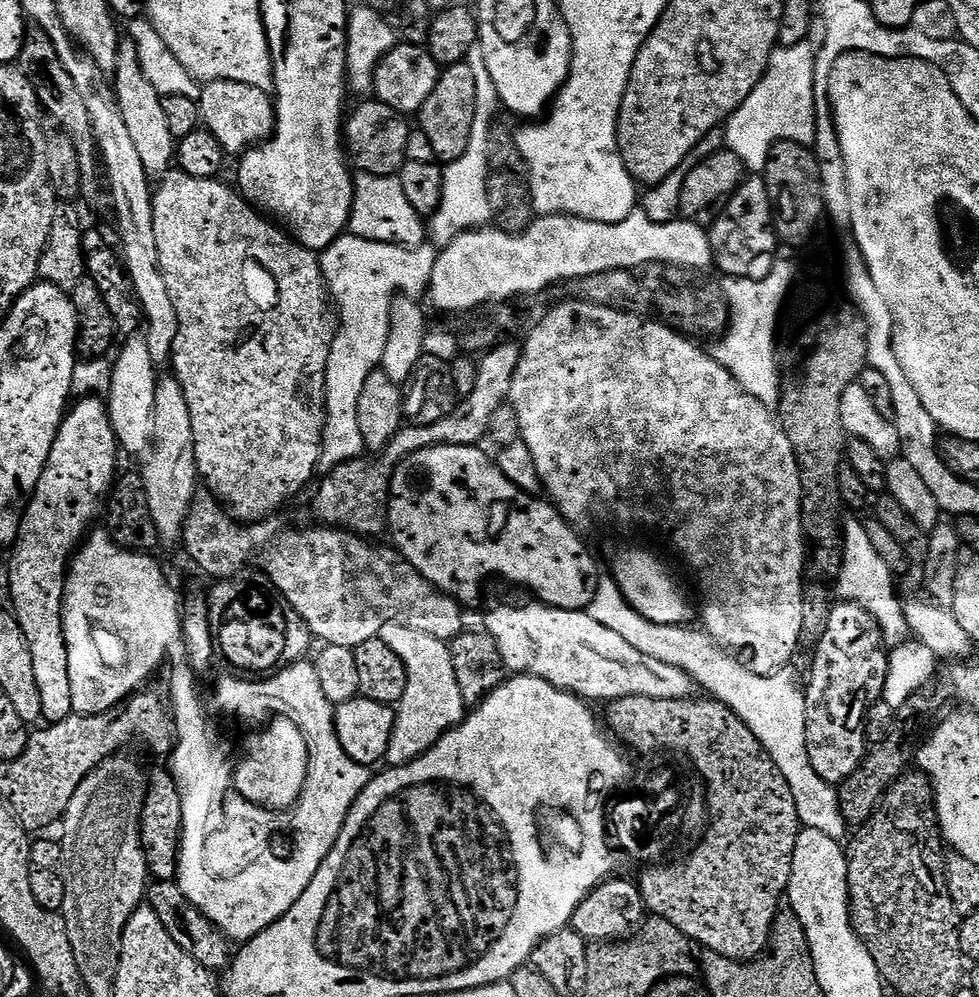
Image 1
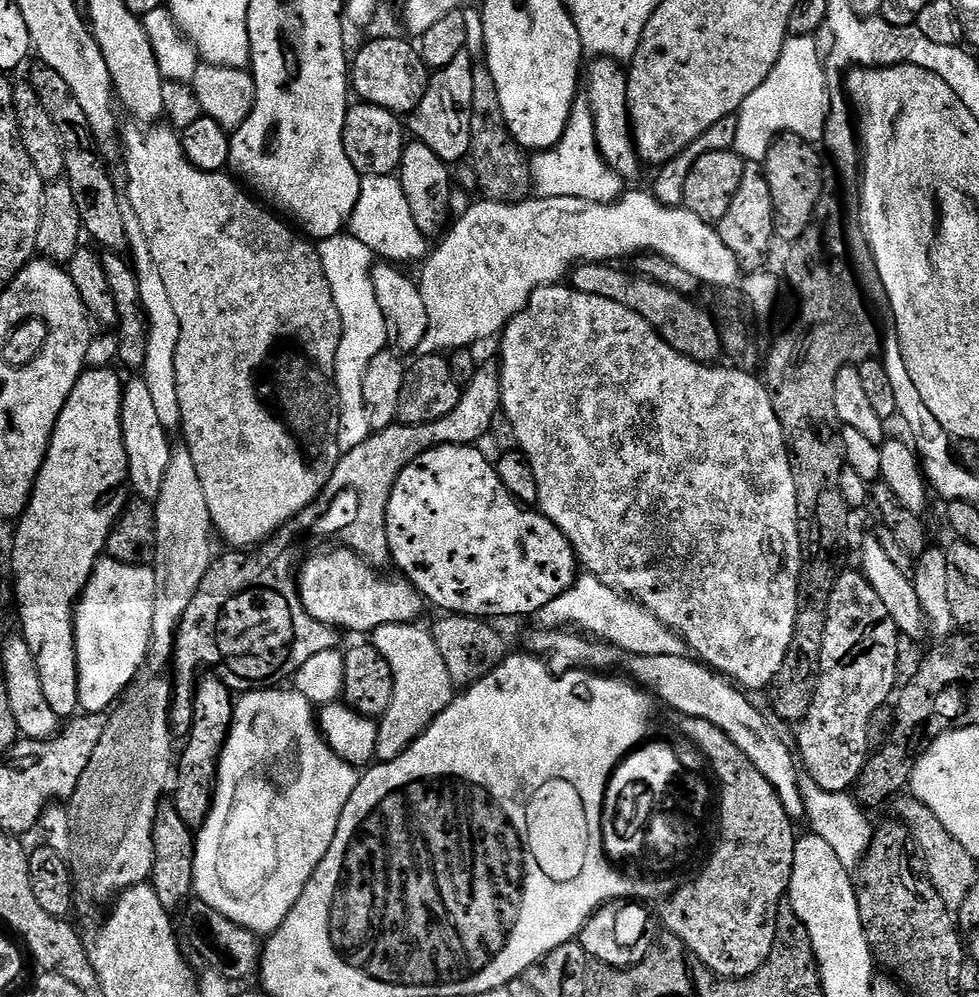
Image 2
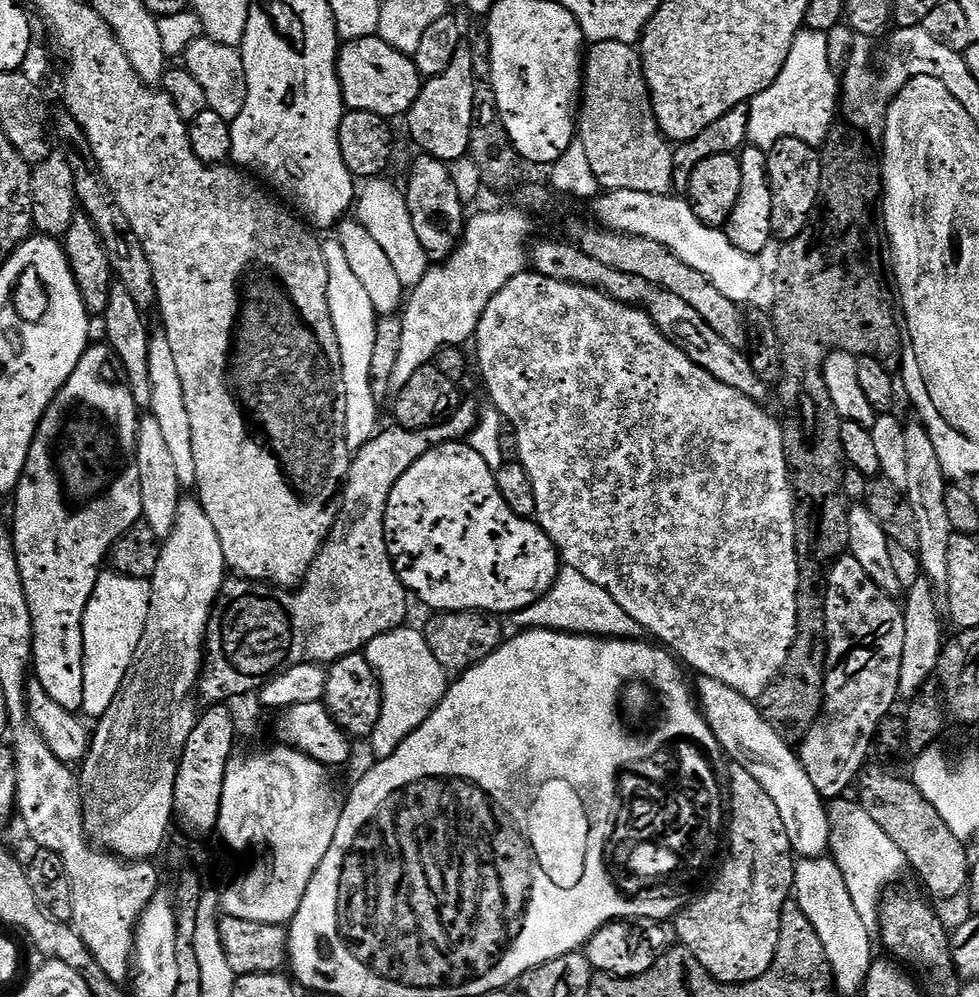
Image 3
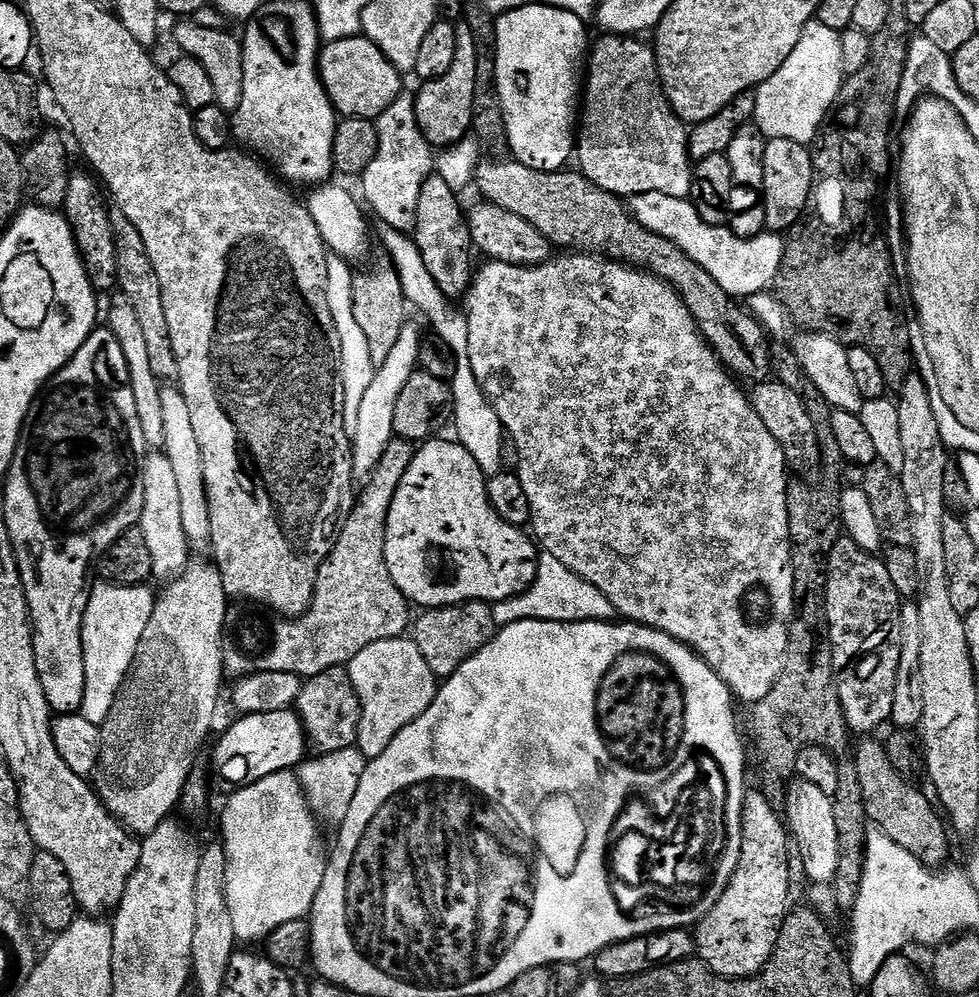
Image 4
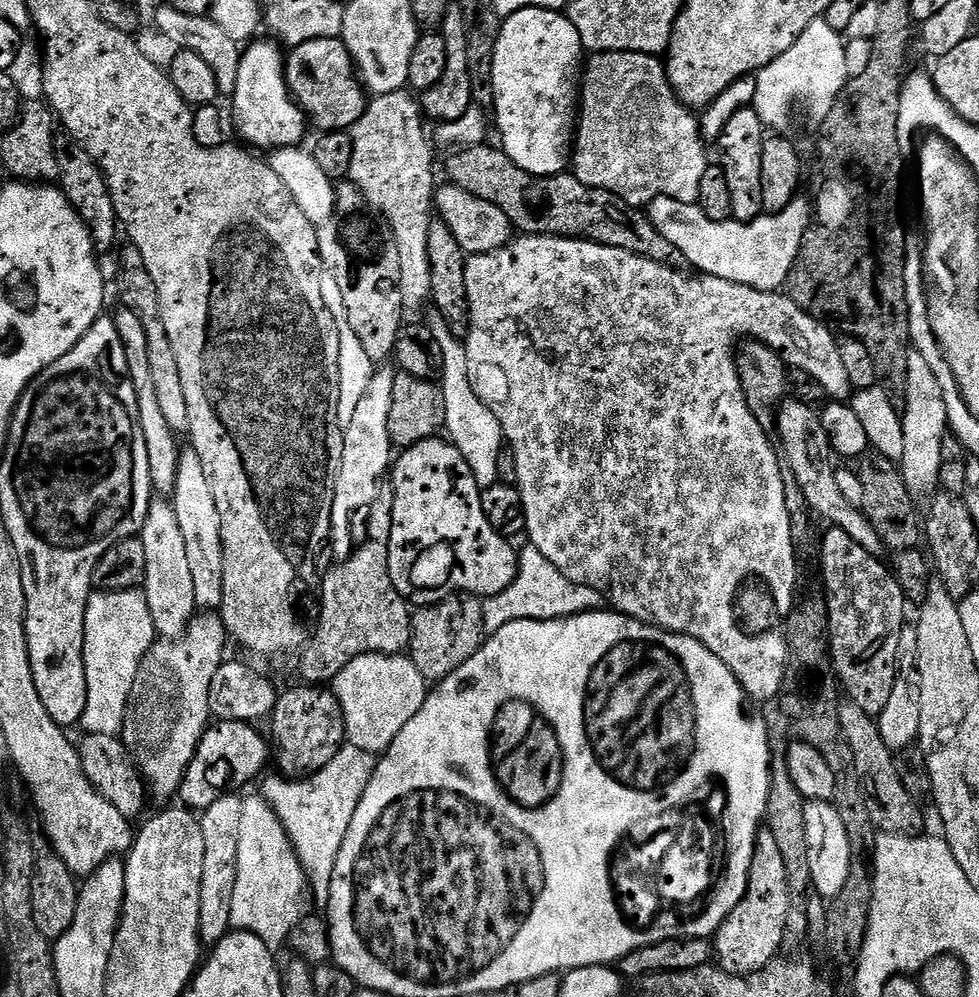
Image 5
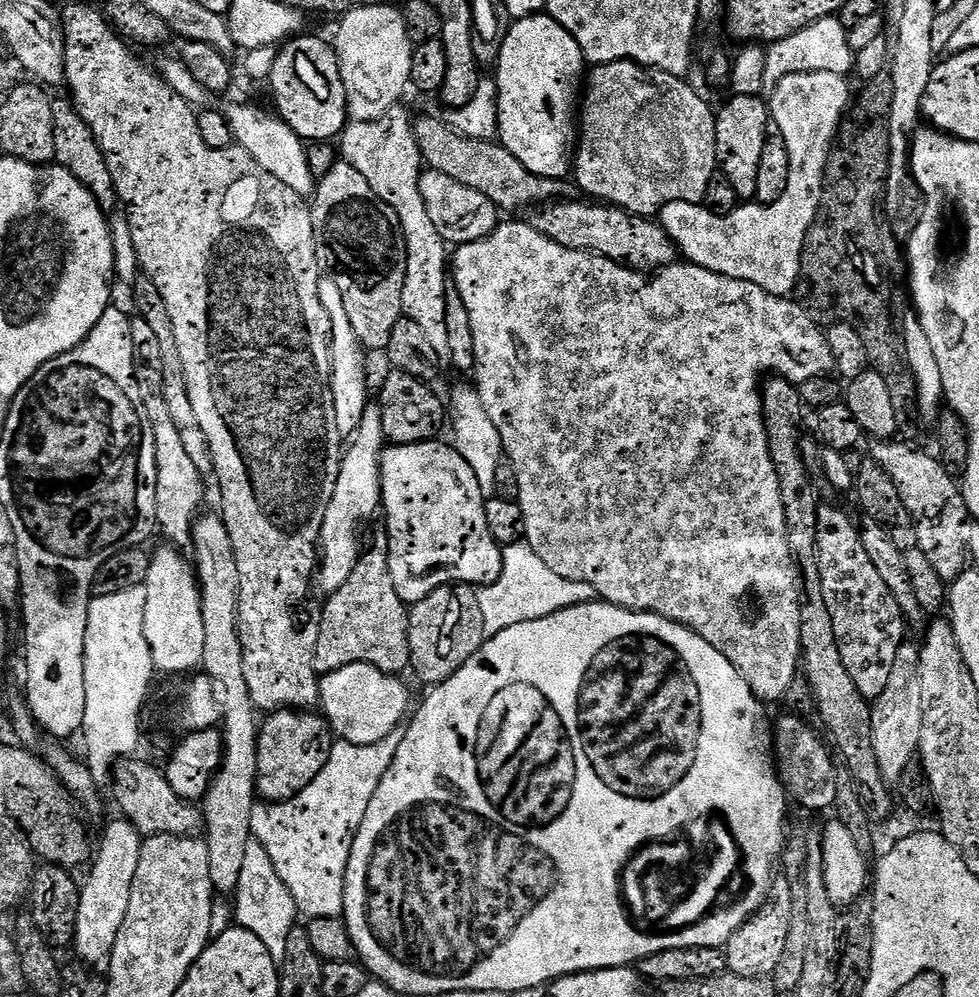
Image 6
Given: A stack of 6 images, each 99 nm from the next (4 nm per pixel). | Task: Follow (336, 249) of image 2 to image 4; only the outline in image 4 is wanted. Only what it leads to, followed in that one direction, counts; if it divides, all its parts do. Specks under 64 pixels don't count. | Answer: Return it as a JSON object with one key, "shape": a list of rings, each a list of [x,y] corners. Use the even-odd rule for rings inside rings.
{"shape":[[[329,255],[326,270],[326,302],[330,302],[330,315],[334,318],[334,326],[338,326],[338,342],[342,346],[344,425],[349,430],[358,426],[358,410],[362,407],[366,386],[370,386],[370,382],[374,382],[374,374],[377,370],[374,362],[370,362],[370,346],[366,342],[366,333],[362,330],[362,326],[358,326],[358,318],[354,318],[353,275],[354,268],[349,261],[340,256]]]}

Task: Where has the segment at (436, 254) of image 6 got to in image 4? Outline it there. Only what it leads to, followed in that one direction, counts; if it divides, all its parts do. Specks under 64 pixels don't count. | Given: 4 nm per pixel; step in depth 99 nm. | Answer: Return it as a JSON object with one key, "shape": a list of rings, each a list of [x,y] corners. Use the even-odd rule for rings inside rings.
{"shape":[[[402,92],[375,120],[378,150],[374,161],[360,177],[363,199],[381,218],[385,227],[407,233],[416,227],[418,197],[422,184],[435,169],[434,150],[418,126],[416,97]]]}

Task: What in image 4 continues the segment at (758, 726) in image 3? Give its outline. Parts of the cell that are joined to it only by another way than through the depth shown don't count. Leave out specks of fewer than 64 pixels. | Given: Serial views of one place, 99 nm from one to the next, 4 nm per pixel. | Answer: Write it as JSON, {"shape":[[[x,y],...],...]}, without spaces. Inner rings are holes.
{"shape":[[[797,779],[787,787],[787,810],[786,827],[805,863],[809,881],[831,885],[838,870],[838,829],[835,826],[833,797],[822,794],[818,786],[810,786],[810,782]]]}

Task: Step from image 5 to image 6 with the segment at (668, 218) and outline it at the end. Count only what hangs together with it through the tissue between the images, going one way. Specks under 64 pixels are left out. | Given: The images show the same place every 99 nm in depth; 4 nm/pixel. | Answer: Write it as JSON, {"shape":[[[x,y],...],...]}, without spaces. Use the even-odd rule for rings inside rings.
{"shape":[[[795,72],[774,85],[771,89],[770,120],[775,131],[786,142],[786,150],[790,154],[790,182],[782,198],[778,198],[778,202],[773,204],[744,202],[733,212],[723,214],[712,211],[703,203],[670,202],[659,212],[658,223],[666,230],[668,237],[675,242],[679,255],[685,261],[735,280],[754,282],[754,286],[762,286],[762,290],[775,296],[788,296],[795,293],[804,239],[810,226],[816,221],[817,212],[820,211],[826,166],[840,135],[840,125],[846,119],[844,111],[852,100],[848,82],[845,77],[833,72]]]}

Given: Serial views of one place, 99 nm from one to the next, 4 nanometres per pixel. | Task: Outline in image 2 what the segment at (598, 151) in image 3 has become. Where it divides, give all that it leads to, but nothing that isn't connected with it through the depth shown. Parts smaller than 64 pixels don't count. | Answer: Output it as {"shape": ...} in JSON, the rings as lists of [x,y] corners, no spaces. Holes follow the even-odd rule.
{"shape":[[[600,58],[586,72],[586,102],[594,114],[594,130],[598,138],[598,150],[609,168],[619,174],[621,180],[631,182],[642,169],[642,161],[632,140],[632,121],[628,118],[628,74],[625,65],[618,60]]]}

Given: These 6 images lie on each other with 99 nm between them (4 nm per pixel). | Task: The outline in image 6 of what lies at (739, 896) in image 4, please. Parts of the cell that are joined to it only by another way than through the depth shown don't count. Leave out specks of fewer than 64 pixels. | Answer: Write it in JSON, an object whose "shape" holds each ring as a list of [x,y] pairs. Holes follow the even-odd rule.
{"shape":[[[776,878],[773,879],[768,897],[764,899],[764,905],[733,936],[729,936],[726,945],[728,972],[733,976],[755,980],[771,977],[772,971],[775,970],[775,966],[781,959],[782,950],[785,949],[789,929],[790,885],[783,878]]]}

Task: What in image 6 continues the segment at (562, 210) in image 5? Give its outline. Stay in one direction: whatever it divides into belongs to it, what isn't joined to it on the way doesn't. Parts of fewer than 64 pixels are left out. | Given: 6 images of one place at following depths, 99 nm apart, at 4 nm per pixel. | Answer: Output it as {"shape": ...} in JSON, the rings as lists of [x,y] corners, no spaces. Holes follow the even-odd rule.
{"shape":[[[439,115],[424,116],[421,120],[417,119],[414,125],[423,163],[431,171],[446,174],[462,182],[462,186],[470,186],[470,190],[486,194],[486,198],[490,198],[490,202],[494,202],[501,213],[507,214],[515,208],[531,209],[553,198],[568,198],[573,195],[573,185],[567,179],[555,180],[528,172],[503,144],[461,136],[452,131],[452,127],[445,124]]]}

